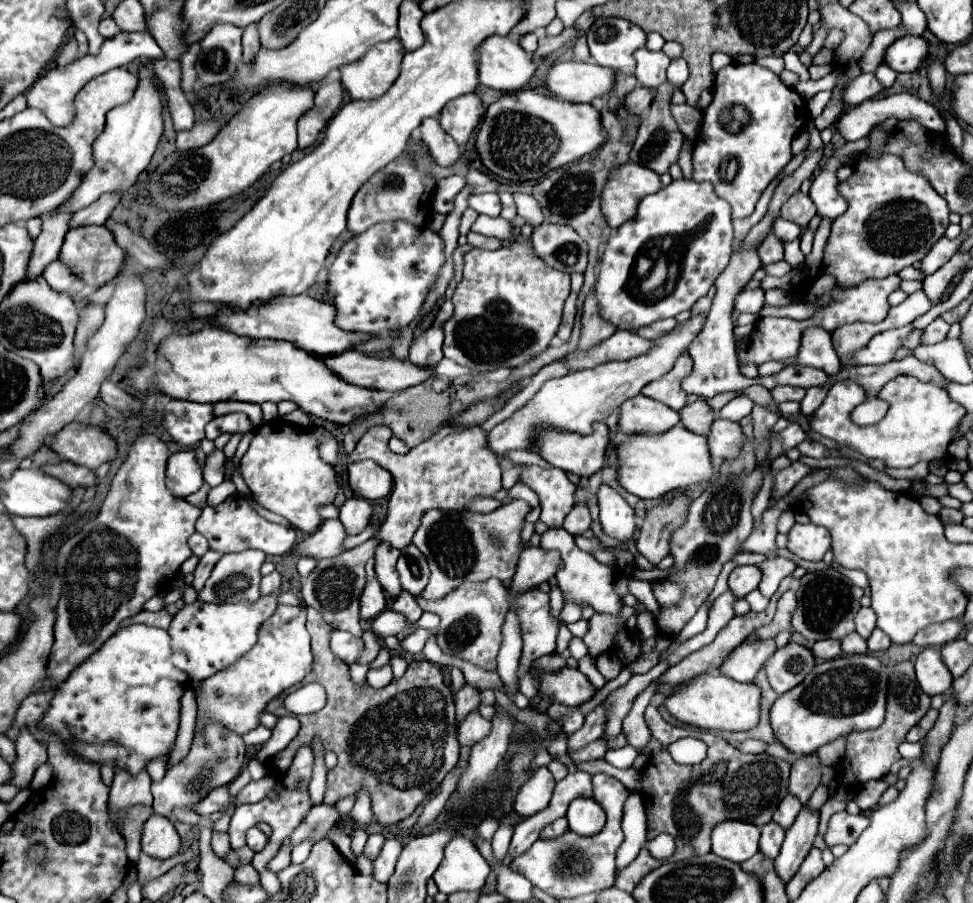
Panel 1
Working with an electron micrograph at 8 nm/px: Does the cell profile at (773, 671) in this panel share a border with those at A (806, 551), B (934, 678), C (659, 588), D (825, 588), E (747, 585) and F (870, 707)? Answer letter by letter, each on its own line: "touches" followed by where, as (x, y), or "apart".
A: apart
B: apart
C: apart
D: touches (812, 654)
E: apart
F: touches (801, 682)

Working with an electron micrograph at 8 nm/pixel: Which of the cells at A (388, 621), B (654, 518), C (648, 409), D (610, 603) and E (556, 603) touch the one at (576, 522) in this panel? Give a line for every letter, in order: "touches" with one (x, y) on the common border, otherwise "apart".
A: apart
B: apart
C: apart
D: touches (567, 531)
E: apart

